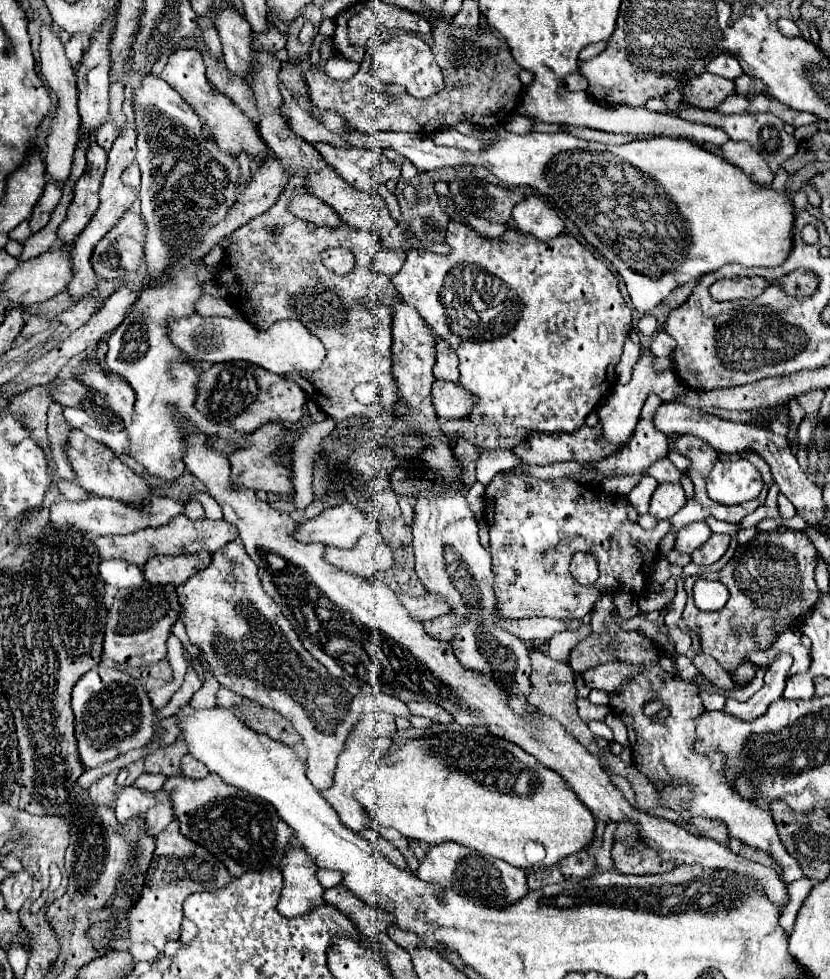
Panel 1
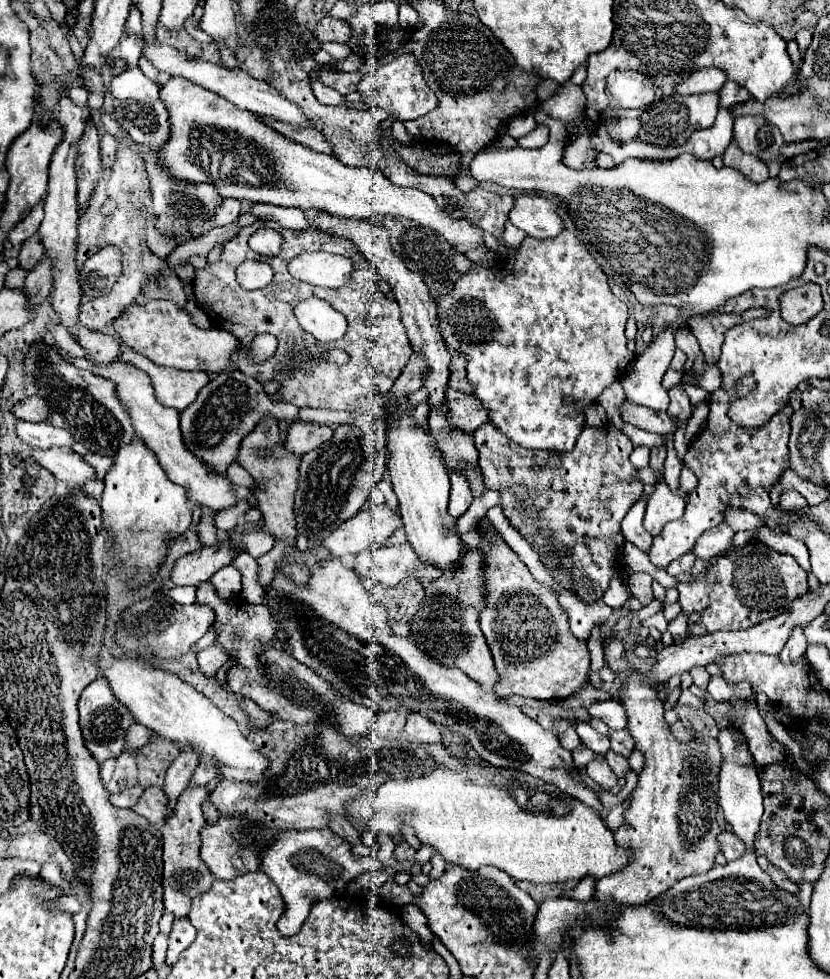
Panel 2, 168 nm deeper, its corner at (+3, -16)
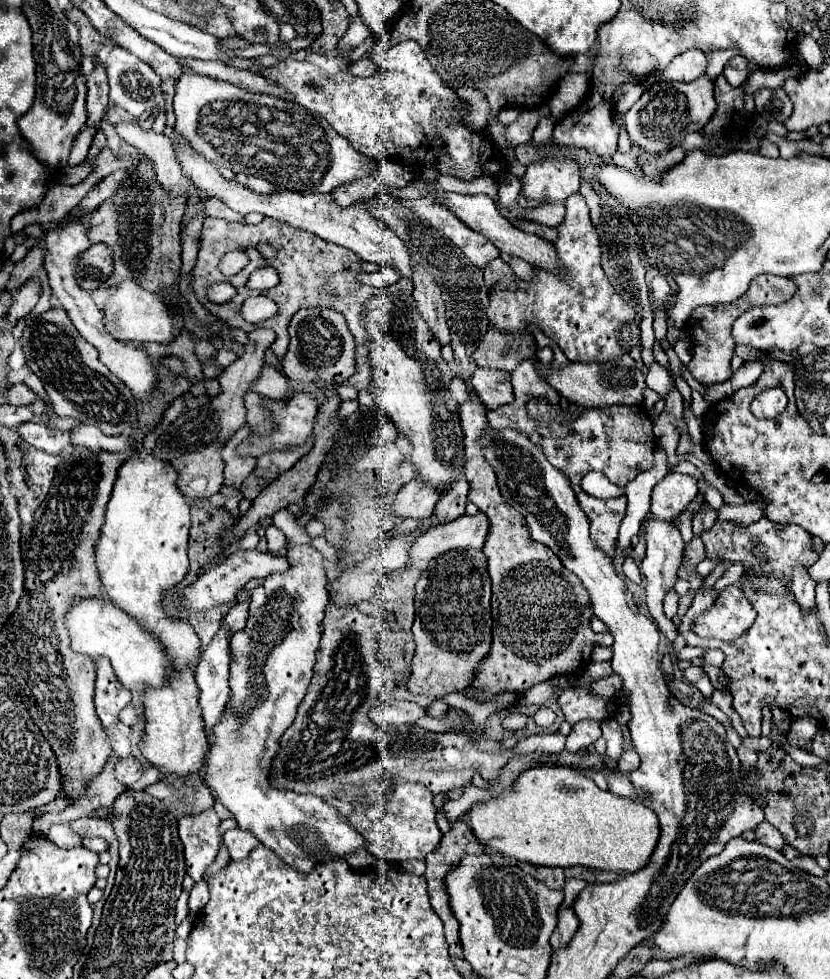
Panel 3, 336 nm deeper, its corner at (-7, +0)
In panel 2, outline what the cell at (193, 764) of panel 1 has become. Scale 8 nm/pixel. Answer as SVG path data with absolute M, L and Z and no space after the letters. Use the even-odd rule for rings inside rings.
M188 786L182 796L178 798L176 812L166 820L160 828L164 836L164 874L162 874L162 888L164 888L164 914L174 914L174 918L186 918L190 912L190 904L198 892L208 892L212 888L214 876L208 866L198 856L200 848L200 830L204 828L206 820L202 816L202 802L208 796L208 786Z

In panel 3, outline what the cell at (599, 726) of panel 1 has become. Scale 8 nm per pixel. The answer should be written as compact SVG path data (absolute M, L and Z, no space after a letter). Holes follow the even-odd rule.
M614 718L602 722L602 736L604 736L606 744L608 744L606 756L612 758L612 760L618 760L620 754L622 754L624 738L622 738L622 730L620 730L620 726L618 726L618 722Z

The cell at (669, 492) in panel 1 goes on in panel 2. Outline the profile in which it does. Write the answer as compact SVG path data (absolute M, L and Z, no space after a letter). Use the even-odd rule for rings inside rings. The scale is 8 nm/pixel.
M664 482L656 484L654 494L648 500L646 506L646 516L644 516L644 528L652 534L658 536L664 528L664 524L678 520L684 514L684 498L674 494Z

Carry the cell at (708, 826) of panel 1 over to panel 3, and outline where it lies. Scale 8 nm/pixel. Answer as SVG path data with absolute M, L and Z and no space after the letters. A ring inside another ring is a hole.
M762 822L756 828L756 838L758 838L758 842L762 842L770 848L776 848L776 850L782 850L784 846L788 846L786 838L776 828L772 828L772 824L768 824L768 822Z

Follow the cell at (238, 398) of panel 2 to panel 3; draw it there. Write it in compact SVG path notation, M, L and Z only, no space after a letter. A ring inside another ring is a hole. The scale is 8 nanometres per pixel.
M254 328L248 334L249 343L246 344L244 356L236 364L230 364L224 368L222 376L218 378L222 392L220 396L212 398L210 404L202 408L194 408L176 422L172 422L166 430L166 434L160 434L154 446L154 458L170 464L178 472L176 486L186 498L210 498L212 494L220 492L222 488L222 470L224 460L220 456L224 444L234 436L234 432L244 424L246 410L244 410L244 394L250 390L250 382L256 380L262 364L264 364L265 352L276 338L276 332L270 328Z

